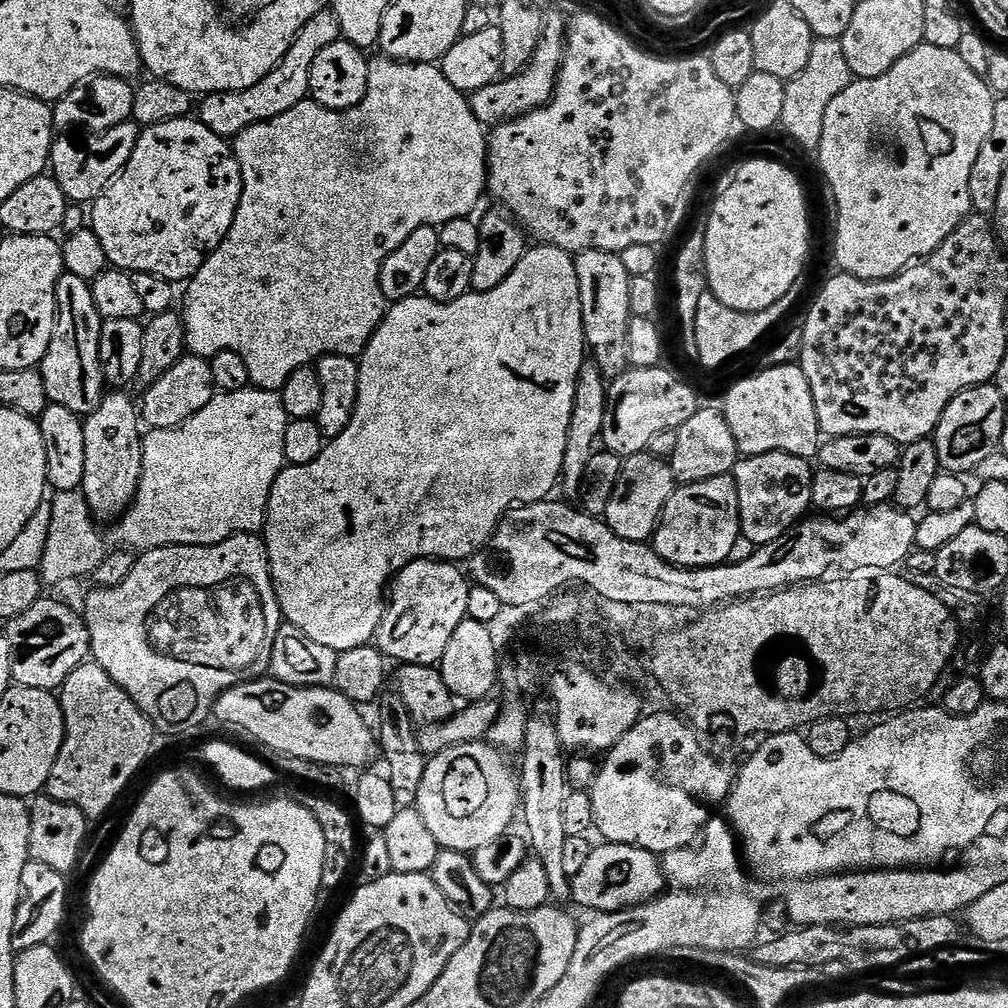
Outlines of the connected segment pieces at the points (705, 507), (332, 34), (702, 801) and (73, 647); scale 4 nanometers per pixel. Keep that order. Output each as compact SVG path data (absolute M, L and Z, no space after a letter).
M731 475L710 478L710 482L698 482L677 487L664 514L660 517L660 525L656 527L654 547L656 553L666 562L675 564L678 568L709 568L728 560L734 542L742 535L740 530L740 503L735 479Z
M330 10L314 14L314 18L310 18L310 22L302 26L302 30L298 30L298 34L292 40L290 50L286 50L286 54L280 59L280 65L270 70L270 74L266 74L262 82L237 92L207 93L201 99L204 101L201 104L199 101L198 104L200 123L206 125L214 134L234 138L242 134L242 130L258 122L266 122L270 118L278 118L278 114L286 114L286 110L294 110L294 106L309 99L310 70L314 66L314 58L318 58L318 54L322 54L326 46L330 46L338 39L341 39L338 18Z
M671 711L660 712L657 716L645 715L643 718L629 730L623 738L615 744L613 748L603 757L603 762L599 765L596 779L590 785L592 801L594 802L594 828L598 833L604 835L603 839L609 844L629 844L635 848L642 850L650 850L657 854L673 852L679 848L686 848L697 843L698 837L703 833L709 819L712 807L723 805L729 794L732 792L734 783L733 769L728 769L720 760L715 760L712 756L703 756L700 753L701 737L679 715L673 714Z
M48 599L34 602L26 614L18 614L18 618L7 621L13 685L58 690L72 671L89 659L92 643L83 615L77 609L75 612L56 600Z

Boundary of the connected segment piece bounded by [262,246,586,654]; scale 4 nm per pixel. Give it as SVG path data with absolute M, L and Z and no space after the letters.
M536 246L540 248L529 247L524 253L521 261L518 262L514 270L496 289L492 289L486 293L471 291L468 295L458 298L449 304L442 302L434 302L429 296L417 294L406 298L405 300L397 300L384 313L384 321L376 327L376 333L370 338L370 342L364 348L363 356L359 357L360 361L360 377L358 378L358 402L354 410L354 418L350 422L350 426L346 426L346 430L342 430L342 434L338 434L338 438L327 441L325 443L322 454L318 454L318 458L314 458L314 462L310 462L306 466L288 466L281 472L280 476L274 482L272 493L268 499L268 515L264 521L262 529L262 539L265 549L268 553L268 566L272 574L272 585L276 588L276 601L280 604L280 615L287 623L293 624L298 630L302 630L302 634L306 634L306 638L311 638L313 642L319 642L321 646L330 646L330 650L334 650L337 654L346 650L358 650L359 648L367 648L376 639L376 631L380 625L378 619L378 608L376 612L376 595L380 591L389 587L390 581L405 568L410 562L415 560L446 560L449 562L471 561L472 557L478 555L496 533L496 527L500 525L500 521L504 519L506 513L517 507L526 504L539 504L541 500L549 499L553 495L552 487L560 484L560 471L562 470L562 462L566 454L566 438L570 430L570 414L574 410L574 386L578 382L578 374L580 367L583 366L586 359L586 345L584 342L584 323L582 322L582 302L580 301L580 287L578 286L578 274L576 273L576 261L569 253L562 251L560 248L551 246Z

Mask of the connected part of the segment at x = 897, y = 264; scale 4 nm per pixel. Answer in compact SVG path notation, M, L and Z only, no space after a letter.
M921 44L910 54L906 54L886 74L878 78L862 80L853 79L852 84L834 102L830 102L830 110L826 110L826 122L822 126L822 142L818 149L820 168L832 187L832 196L836 199L836 260L840 263L841 273L857 276L860 280L889 280L890 277L903 272L905 268L923 261L972 212L970 202L970 170L978 159L978 150L982 150L982 142L986 142L986 134L990 134L990 126L994 126L994 106L997 97L988 86L985 77L974 74L966 62L962 62L959 51L942 50L938 46Z

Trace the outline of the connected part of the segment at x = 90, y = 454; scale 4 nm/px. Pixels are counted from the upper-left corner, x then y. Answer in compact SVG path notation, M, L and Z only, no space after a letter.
M112 390L104 397L98 410L91 412L84 420L84 433L86 434L86 474L82 493L88 502L89 510L97 521L110 520L116 522L132 506L136 492L140 489L140 479L143 474L143 448L144 436L137 401L128 397L124 390Z

